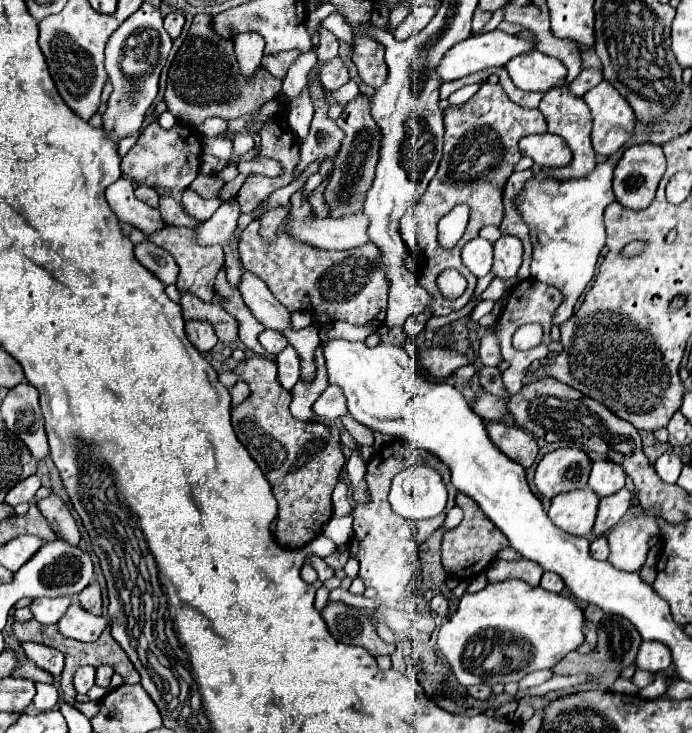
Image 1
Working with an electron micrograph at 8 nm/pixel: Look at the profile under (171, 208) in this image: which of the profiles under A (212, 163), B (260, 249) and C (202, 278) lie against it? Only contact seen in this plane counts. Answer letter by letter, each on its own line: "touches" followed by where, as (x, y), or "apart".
A: apart
B: apart
C: touches (180, 227)

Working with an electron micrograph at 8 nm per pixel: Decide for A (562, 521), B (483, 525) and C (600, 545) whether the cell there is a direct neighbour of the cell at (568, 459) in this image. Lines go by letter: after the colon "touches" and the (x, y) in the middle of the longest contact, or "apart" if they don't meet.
A: touches (562, 493)
B: apart
C: apart

